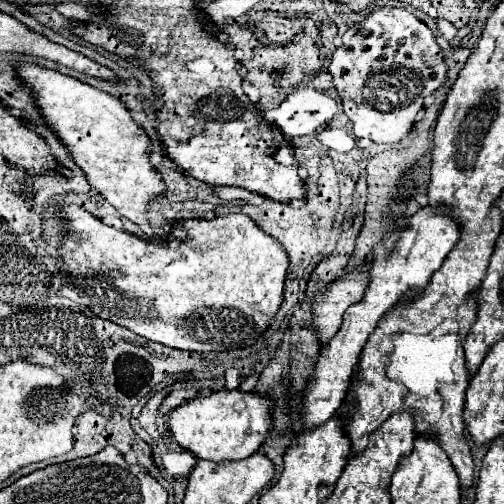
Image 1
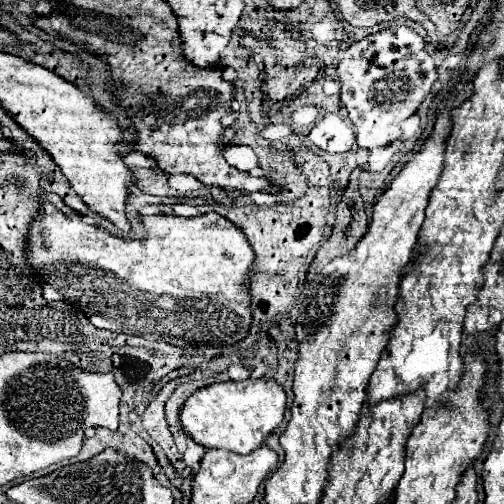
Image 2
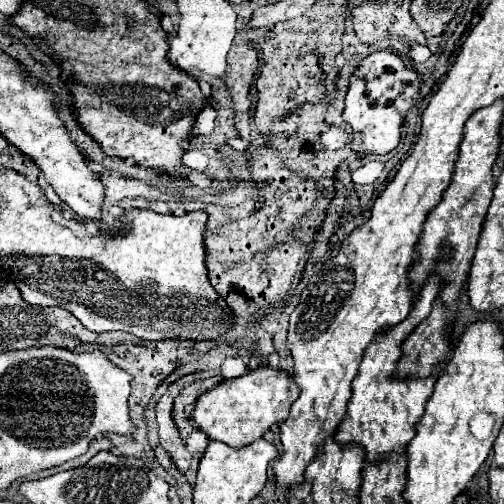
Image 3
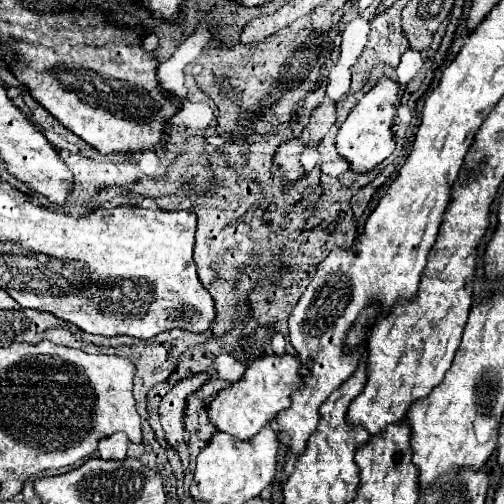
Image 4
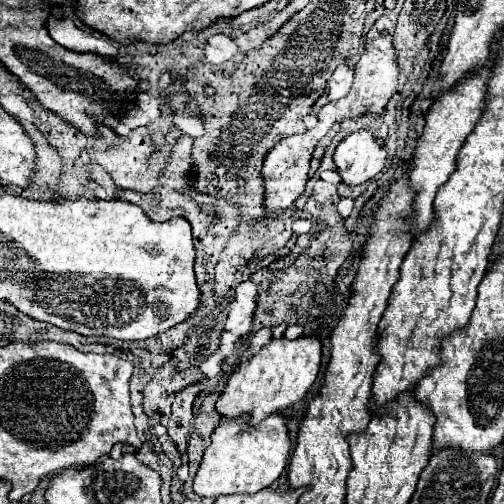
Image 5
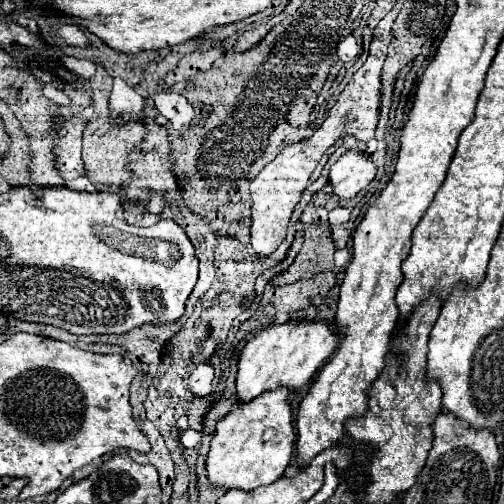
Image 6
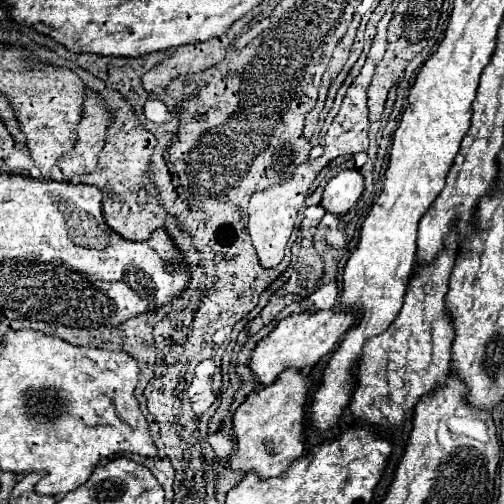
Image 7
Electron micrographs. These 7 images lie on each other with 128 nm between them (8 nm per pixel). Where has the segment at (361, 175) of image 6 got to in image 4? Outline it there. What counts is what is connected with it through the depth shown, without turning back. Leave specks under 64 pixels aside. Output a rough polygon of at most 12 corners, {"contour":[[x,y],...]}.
{"contour":[[380,80],[344,120],[336,150],[352,172],[394,152],[400,86]]}

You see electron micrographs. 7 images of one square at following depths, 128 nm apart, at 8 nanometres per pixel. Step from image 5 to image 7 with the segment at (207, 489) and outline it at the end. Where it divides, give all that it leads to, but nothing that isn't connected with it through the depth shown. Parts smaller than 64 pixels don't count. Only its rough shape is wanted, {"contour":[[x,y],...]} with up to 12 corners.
{"contour":[[286,370],[234,414],[230,468],[280,476],[306,450],[312,378]]}

